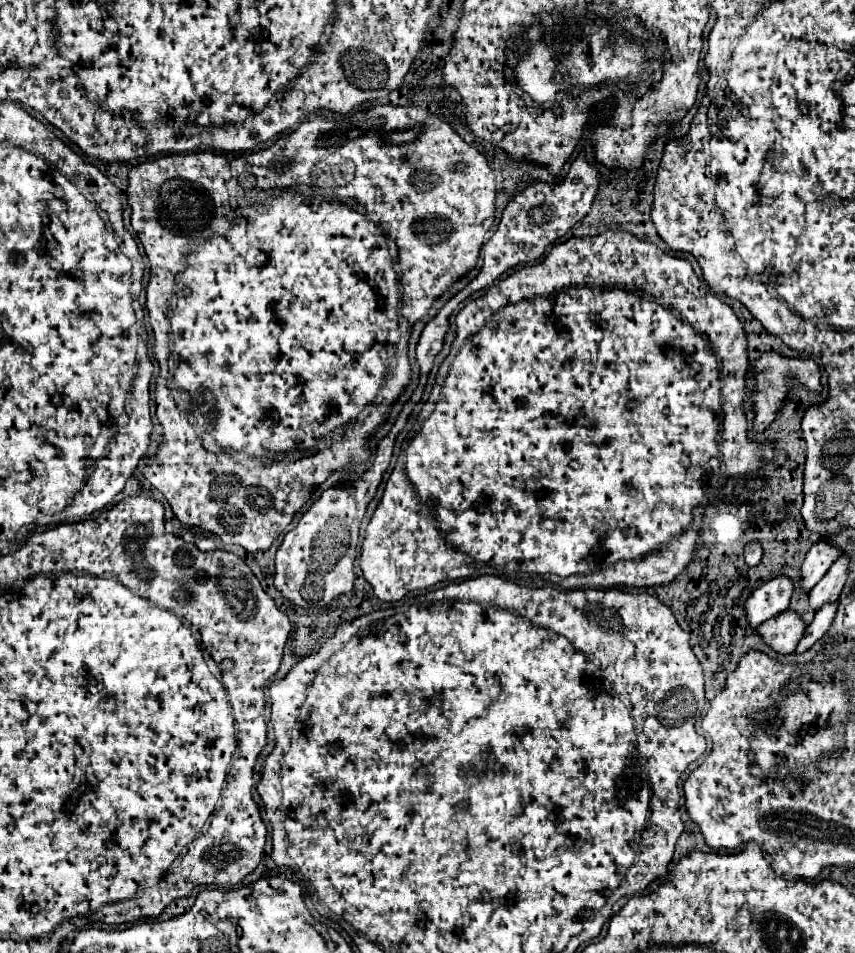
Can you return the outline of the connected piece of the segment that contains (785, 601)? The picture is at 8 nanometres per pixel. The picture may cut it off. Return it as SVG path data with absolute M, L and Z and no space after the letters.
M777 576L763 582L753 594L745 600L745 614L751 628L757 628L765 620L785 612L793 594L793 582L787 576Z

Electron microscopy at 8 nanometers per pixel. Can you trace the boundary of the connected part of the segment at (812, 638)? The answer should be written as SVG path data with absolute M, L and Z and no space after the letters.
M837 602L825 604L825 606L821 608L821 612L815 614L815 620L807 626L803 638L799 640L799 644L797 644L797 648L795 648L797 654L809 650L809 648L829 630L829 626L831 626L831 622L833 622L833 618L835 618L835 612L837 612Z

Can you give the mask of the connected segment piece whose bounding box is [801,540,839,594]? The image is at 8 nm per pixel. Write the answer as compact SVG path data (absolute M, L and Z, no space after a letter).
M827 540L817 542L805 556L801 564L801 592L807 594L829 570L829 566L839 558L839 550L835 550Z

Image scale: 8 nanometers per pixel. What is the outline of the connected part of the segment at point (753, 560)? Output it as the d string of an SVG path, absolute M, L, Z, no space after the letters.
M749 542L749 544L745 546L745 562L747 562L749 566L757 566L757 564L761 562L761 558L763 558L763 548L761 548L761 544L759 544L759 542Z

